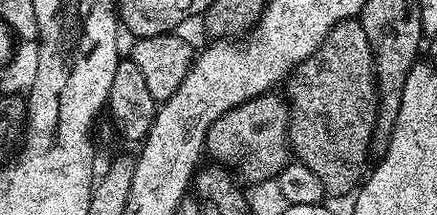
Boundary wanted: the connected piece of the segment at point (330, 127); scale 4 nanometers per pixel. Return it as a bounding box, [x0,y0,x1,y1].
[287,18,379,196]

